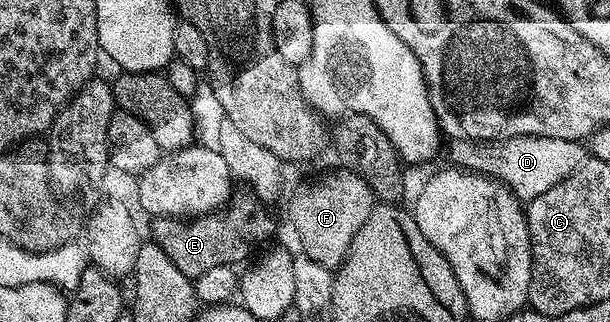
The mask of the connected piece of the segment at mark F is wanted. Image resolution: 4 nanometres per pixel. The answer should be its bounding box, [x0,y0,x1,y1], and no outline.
[289,168,375,271]

